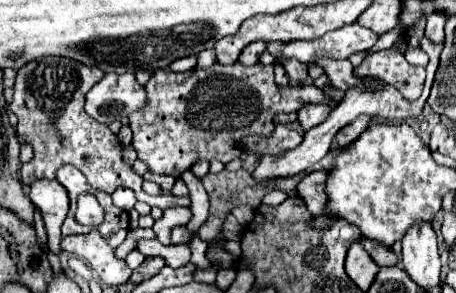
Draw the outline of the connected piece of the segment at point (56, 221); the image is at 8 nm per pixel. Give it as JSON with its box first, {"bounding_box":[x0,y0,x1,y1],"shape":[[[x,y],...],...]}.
{"bounding_box":[30,179,70,255],"shape":[[[40,179],[30,185],[30,199],[42,213],[49,249],[59,255],[62,239],[61,226],[70,207],[68,193],[64,193],[64,187],[58,181]]]}

